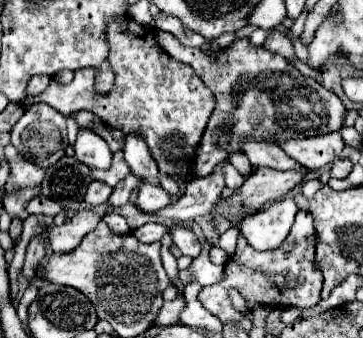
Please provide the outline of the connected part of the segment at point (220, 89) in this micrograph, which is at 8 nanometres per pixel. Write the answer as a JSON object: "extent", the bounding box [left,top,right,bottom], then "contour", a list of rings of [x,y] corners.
{"extent":[157,31,345,179],"contour":[[[157,31],[157,39],[171,57],[191,65],[217,99],[217,107],[195,151],[191,179],[207,177],[217,163],[225,161],[233,149],[239,149],[239,137],[243,137],[243,133],[279,143],[291,137],[325,135],[343,127],[345,107],[333,91],[327,91],[319,81],[301,75],[281,55],[257,47],[249,39],[239,39],[209,57],[197,47],[185,47],[171,33]]]}

